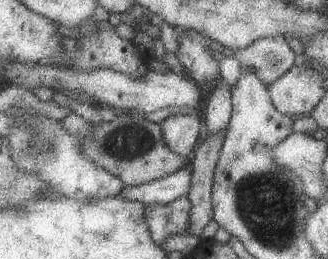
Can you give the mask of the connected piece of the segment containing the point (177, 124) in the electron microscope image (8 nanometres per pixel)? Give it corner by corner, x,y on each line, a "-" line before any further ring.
186,114
185,116
170,116
161,124
166,145
177,154
186,158
194,154
194,146
200,138
201,118
196,114

